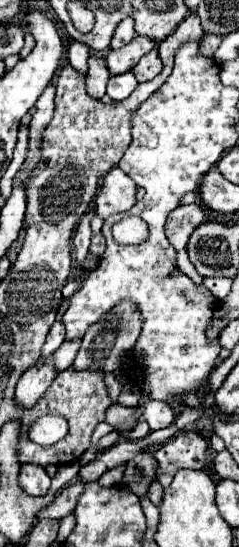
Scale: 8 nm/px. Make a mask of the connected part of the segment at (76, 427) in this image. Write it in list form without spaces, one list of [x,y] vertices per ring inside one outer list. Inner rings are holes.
[[[72,367],[66,369],[66,371],[60,371],[54,379],[54,383],[48,387],[48,391],[44,393],[44,397],[36,403],[36,413],[40,413],[38,417],[44,417],[44,415],[60,415],[68,421],[68,435],[60,441],[60,443],[54,443],[54,445],[36,445],[36,443],[29,440],[26,436],[28,429],[32,421],[22,421],[21,426],[21,439],[18,448],[18,460],[22,463],[35,463],[42,467],[48,465],[64,465],[64,463],[72,463],[76,461],[88,447],[90,447],[90,437],[92,437],[92,431],[94,427],[105,421],[106,409],[110,407],[112,399],[110,399],[106,387],[104,387],[104,375],[102,373],[84,373],[84,371],[74,371]],[[48,409],[48,413],[46,413]],[[58,411],[58,413],[56,413]]]

